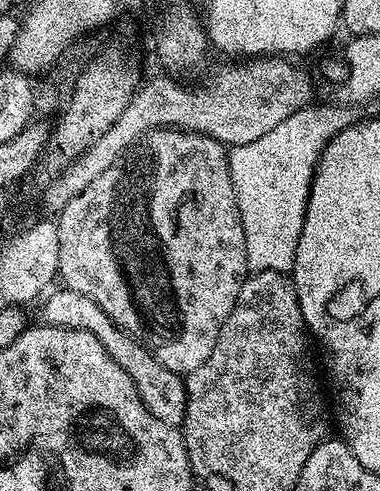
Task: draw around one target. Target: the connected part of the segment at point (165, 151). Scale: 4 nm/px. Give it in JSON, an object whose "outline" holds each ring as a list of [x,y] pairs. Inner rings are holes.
{"outline":[[[161,127],[136,140],[106,173],[101,173],[78,193],[78,197],[71,199],[58,213],[55,220],[58,229],[58,279],[67,290],[82,293],[90,297],[96,305],[110,317],[115,327],[121,327],[127,335],[133,335],[143,343],[144,348],[150,352],[166,369],[175,375],[187,377],[192,374],[210,353],[214,353],[214,345],[218,341],[218,333],[230,317],[234,305],[238,301],[238,293],[242,289],[245,279],[250,272],[246,261],[246,233],[242,229],[242,217],[238,209],[238,201],[234,193],[234,185],[228,168],[229,148],[202,135],[199,131],[181,131],[174,127]]]}

